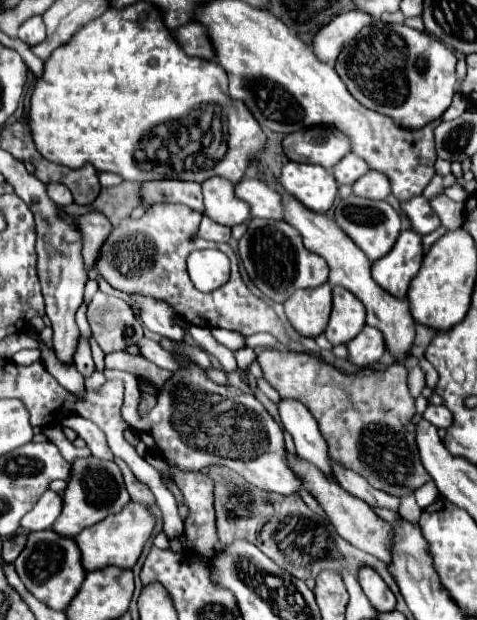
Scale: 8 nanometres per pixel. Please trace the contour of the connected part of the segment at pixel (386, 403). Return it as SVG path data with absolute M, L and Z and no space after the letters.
M262 349L258 363L264 379L280 397L300 401L314 415L328 443L328 455L362 473L372 487L390 495L406 495L430 481L414 445L416 427L410 423L410 417L416 413L416 407L406 387L404 365L394 363L384 371L364 369L358 375L346 375L328 363L314 361L314 357L284 353L280 349Z

